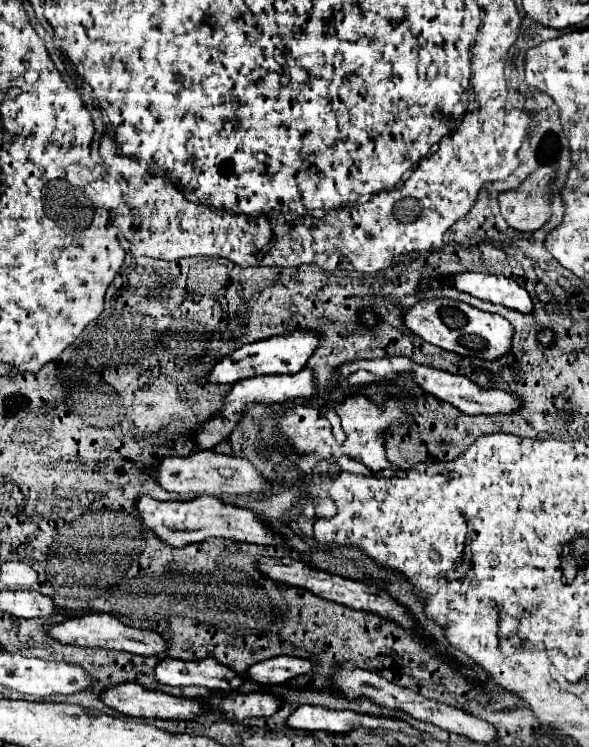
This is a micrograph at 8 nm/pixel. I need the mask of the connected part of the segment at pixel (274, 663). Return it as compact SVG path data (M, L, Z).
M275 656L269 660L263 660L249 668L249 678L257 682L269 682L269 684L283 684L297 676L313 674L313 662L297 656Z

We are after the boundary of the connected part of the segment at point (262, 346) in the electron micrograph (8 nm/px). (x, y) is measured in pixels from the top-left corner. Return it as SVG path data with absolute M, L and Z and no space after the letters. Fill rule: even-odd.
M291 330L281 336L271 336L267 340L245 344L243 348L235 350L231 356L225 356L215 370L209 374L209 382L217 384L235 384L237 380L265 376L265 374L297 374L307 366L307 360L317 350L319 334L315 330Z

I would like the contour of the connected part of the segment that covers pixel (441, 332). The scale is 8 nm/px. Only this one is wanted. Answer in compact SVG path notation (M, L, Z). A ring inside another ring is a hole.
M437 298L437 300L425 300L417 302L413 308L409 308L403 316L405 326L415 332L419 338L423 338L429 344L435 344L443 350L455 352L463 358L481 358L481 360L497 360L511 352L513 344L513 326L503 316L481 312L465 302L449 300L449 298Z

